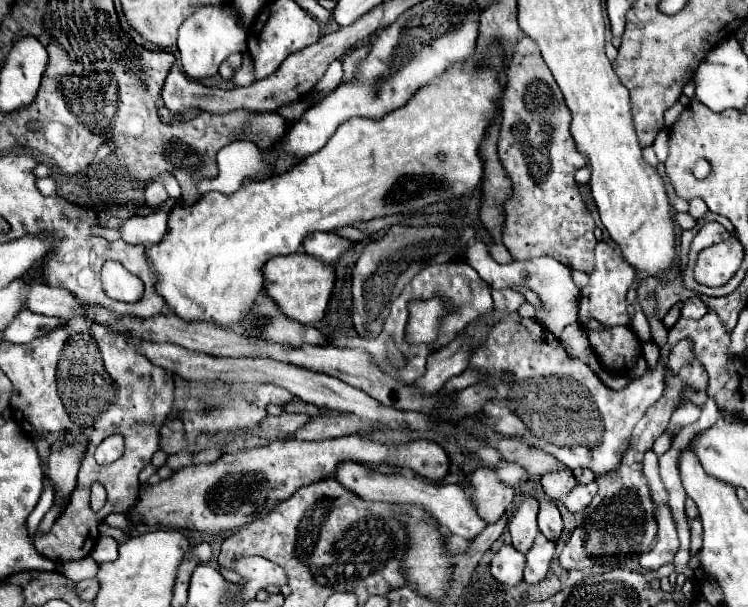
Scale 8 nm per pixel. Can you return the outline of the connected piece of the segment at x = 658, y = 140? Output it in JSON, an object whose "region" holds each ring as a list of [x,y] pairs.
{"region":[[[667,129],[657,131],[657,137],[653,141],[653,149],[655,149],[659,161],[663,163],[667,159],[667,151],[669,151],[669,133],[667,133]]]}

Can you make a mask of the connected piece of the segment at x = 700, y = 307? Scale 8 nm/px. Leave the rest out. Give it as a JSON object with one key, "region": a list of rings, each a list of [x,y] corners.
{"region":[[[691,297],[685,301],[685,307],[681,309],[681,315],[687,319],[701,319],[707,313],[707,305],[699,297]]]}

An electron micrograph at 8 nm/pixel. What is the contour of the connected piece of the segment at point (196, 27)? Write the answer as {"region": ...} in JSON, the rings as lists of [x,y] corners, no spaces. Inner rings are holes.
{"region":[[[227,5],[201,7],[181,25],[177,47],[185,75],[191,79],[205,79],[213,77],[231,53],[247,51],[247,31],[239,25],[239,17]]]}

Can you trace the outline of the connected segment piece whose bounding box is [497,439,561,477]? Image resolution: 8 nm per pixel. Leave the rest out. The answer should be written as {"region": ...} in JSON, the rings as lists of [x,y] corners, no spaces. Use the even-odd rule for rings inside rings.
{"region":[[[501,439],[497,445],[499,453],[505,461],[519,463],[529,475],[545,475],[551,471],[559,471],[561,463],[553,455],[545,453],[543,449],[527,445],[523,439]]]}

